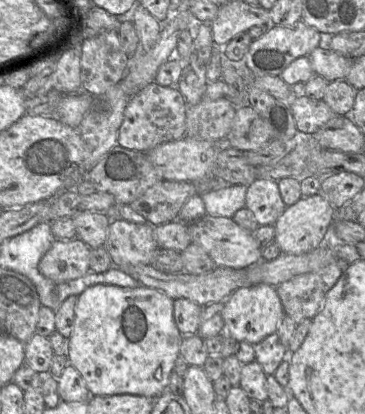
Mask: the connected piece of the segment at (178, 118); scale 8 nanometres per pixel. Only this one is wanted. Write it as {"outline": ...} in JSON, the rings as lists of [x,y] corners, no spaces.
{"outline":[[[152,82],[130,98],[118,131],[117,144],[126,149],[148,152],[160,144],[181,139],[186,134],[187,107],[177,87]]]}

